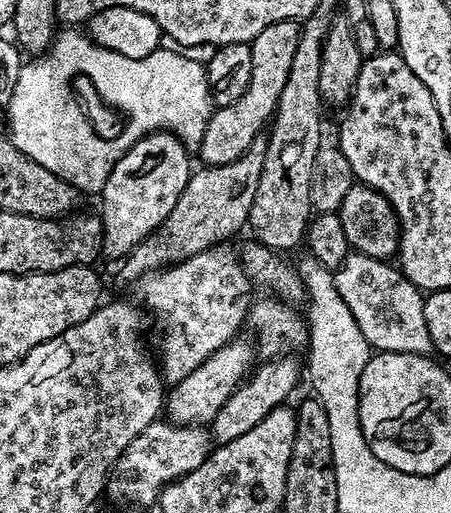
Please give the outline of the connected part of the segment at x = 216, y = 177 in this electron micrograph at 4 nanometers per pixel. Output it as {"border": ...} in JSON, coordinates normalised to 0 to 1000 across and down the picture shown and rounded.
{"border":[[[576,265],[523,312],[486,324],[457,324],[424,337],[390,405],[373,413],[361,433],[310,476],[302,476],[277,503],[268,505],[262,542],[271,550],[304,554],[322,534],[339,526],[364,526],[392,511],[417,507],[443,491],[499,474],[534,441],[554,431],[559,398],[574,365],[576,335],[585,327],[590,269]]]}

